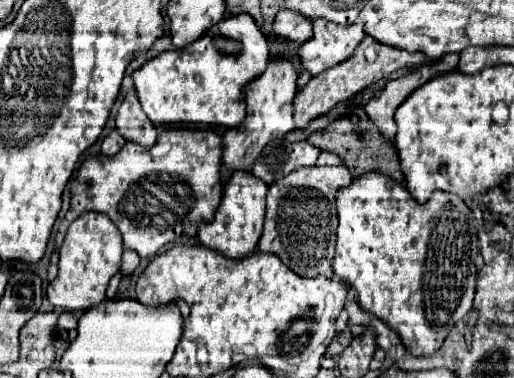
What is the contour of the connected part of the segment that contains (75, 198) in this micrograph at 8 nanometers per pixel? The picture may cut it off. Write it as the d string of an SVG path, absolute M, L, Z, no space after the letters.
M161 128L154 146L141 146L137 142L127 142L123 150L115 156L105 158L103 154L87 158L75 182L71 184L71 208L61 222L55 242L57 248L69 224L83 212L95 210L107 214L123 234L125 248L135 250L141 258L153 256L161 246L173 242L181 234L193 236L201 218L213 218L223 194L221 182L221 134L215 130L189 130L189 128Z

